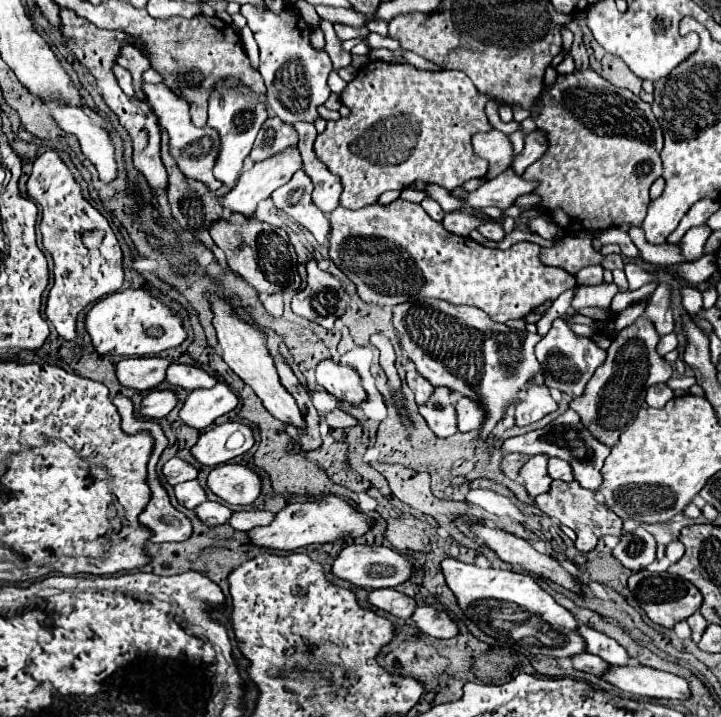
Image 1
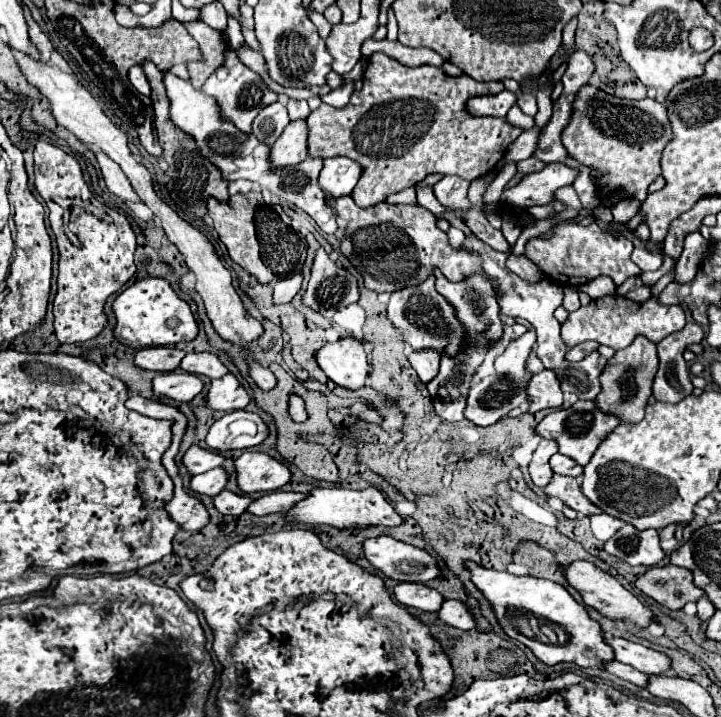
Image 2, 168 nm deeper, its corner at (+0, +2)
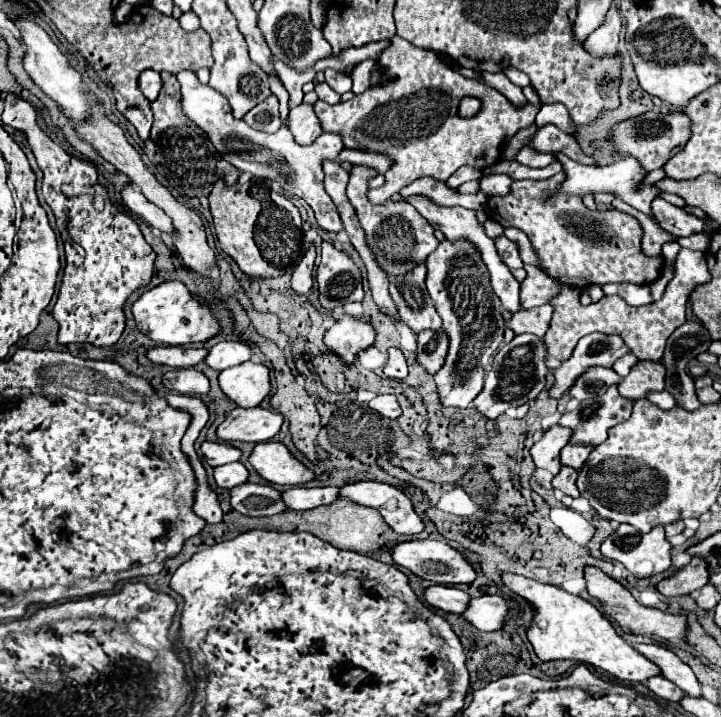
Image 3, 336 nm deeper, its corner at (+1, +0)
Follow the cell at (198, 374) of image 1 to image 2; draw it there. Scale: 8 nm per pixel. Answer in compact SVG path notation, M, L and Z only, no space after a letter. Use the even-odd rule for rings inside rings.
M195 352L185 354L185 358L179 364L179 370L195 374L195 376L207 376L207 378L223 378L227 374L227 368L221 364L221 360L211 352Z

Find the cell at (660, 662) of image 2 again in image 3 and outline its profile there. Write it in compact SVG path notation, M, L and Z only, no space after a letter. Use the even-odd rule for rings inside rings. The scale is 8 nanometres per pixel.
M634 644L634 648L640 650L646 658L650 658L662 670L662 676L668 678L670 682L674 682L688 696L692 696L692 698L702 696L702 686L696 680L694 672L670 648L656 646L656 644Z

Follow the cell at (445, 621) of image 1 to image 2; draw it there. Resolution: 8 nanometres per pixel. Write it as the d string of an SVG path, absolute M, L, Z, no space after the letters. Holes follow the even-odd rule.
M445 600L437 610L437 616L441 622L459 630L471 630L475 626L475 620L469 608L461 600Z

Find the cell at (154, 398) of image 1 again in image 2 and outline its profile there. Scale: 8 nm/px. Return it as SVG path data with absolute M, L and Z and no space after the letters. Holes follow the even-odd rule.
M169 372L159 374L153 380L153 396L155 398L167 398L175 404L193 400L203 390L203 382L187 372Z

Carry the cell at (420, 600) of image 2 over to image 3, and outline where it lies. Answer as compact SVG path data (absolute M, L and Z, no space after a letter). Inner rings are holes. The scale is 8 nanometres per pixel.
M444 584L430 586L424 592L424 598L432 608L438 608L444 612L456 612L456 614L462 614L470 604L470 594L454 586L444 586Z

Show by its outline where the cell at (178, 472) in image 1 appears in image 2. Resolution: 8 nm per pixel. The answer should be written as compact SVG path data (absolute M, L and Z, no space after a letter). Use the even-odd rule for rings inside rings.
M191 446L185 454L183 454L183 466L187 468L189 474L201 474L207 470L213 470L217 466L223 464L223 456L213 452L213 450L205 450L199 446Z

